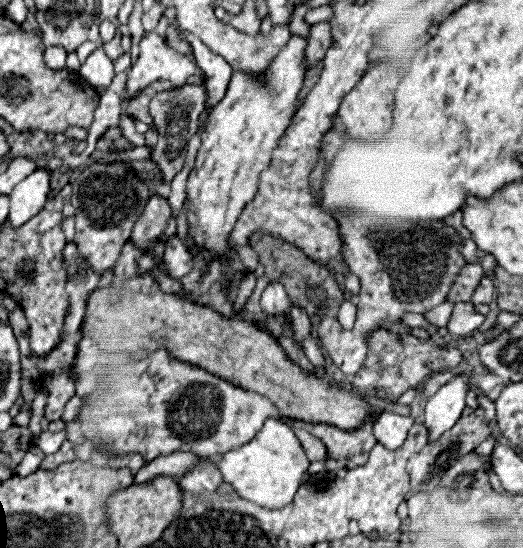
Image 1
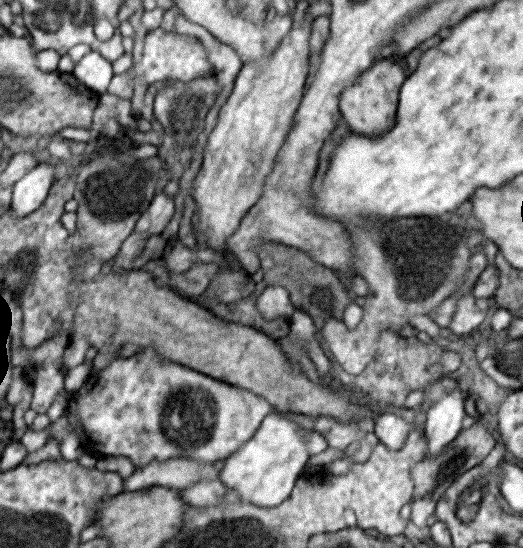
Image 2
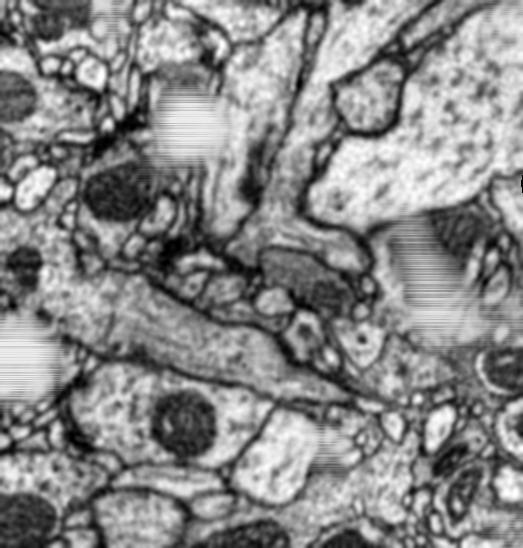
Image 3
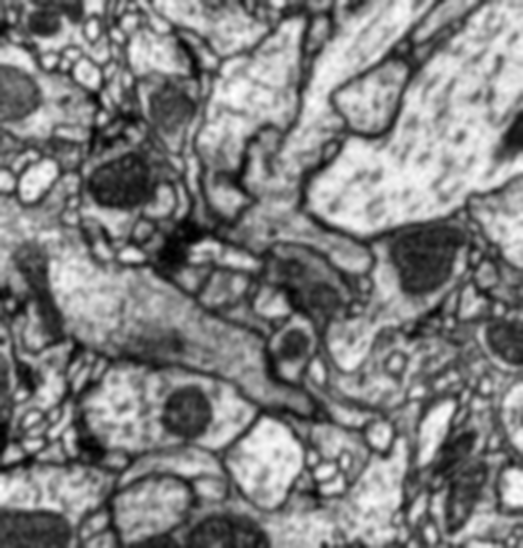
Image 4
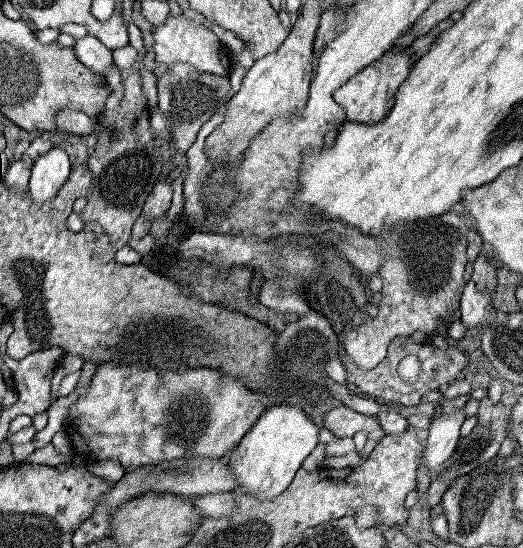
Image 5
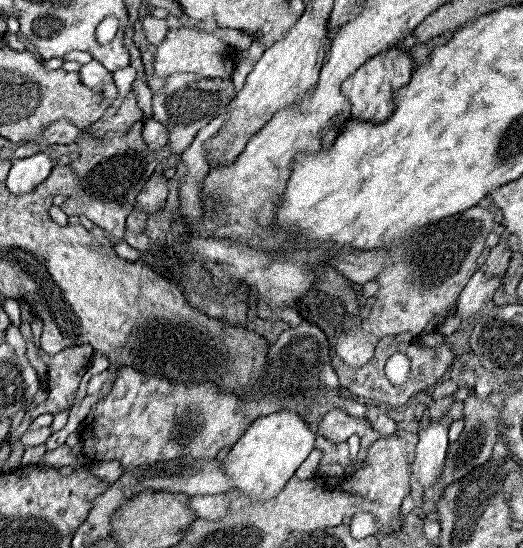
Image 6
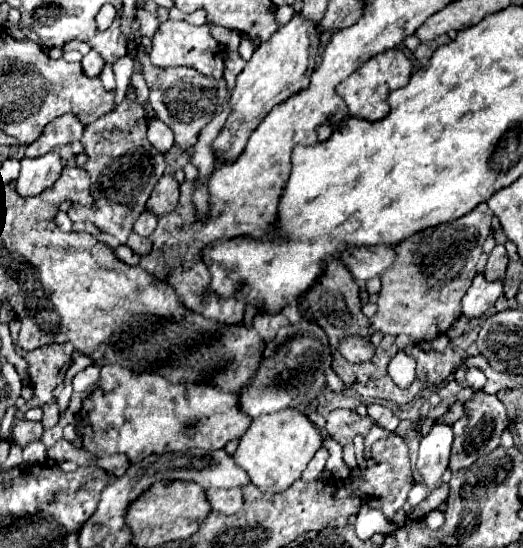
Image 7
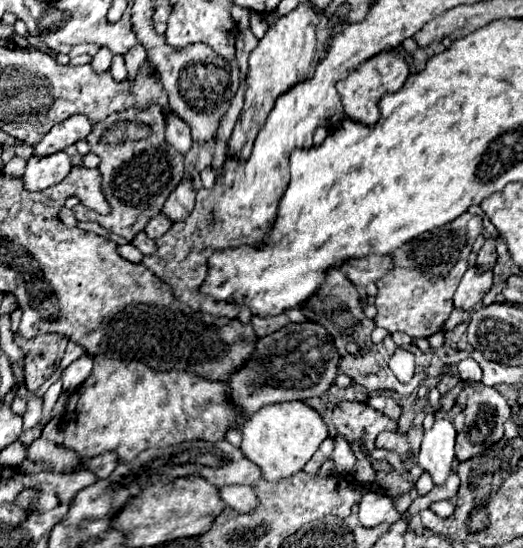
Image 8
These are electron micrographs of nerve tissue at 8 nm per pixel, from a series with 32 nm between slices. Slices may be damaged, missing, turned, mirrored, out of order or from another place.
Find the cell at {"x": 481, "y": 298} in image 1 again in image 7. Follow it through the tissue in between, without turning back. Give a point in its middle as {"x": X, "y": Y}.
{"x": 497, "y": 265}

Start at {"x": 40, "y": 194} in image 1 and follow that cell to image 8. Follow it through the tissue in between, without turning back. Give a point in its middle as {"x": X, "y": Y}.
{"x": 44, "y": 173}

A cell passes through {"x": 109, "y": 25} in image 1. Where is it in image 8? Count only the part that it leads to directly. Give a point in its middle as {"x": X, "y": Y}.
{"x": 117, "y": 9}

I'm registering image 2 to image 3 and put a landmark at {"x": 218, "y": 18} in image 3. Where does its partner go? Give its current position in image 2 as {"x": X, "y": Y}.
{"x": 231, "y": 33}

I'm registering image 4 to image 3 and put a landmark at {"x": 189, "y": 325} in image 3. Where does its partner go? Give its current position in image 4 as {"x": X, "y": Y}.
{"x": 195, "y": 321}

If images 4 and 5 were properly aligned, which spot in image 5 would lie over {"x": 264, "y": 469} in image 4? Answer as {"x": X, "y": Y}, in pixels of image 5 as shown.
{"x": 269, "y": 461}

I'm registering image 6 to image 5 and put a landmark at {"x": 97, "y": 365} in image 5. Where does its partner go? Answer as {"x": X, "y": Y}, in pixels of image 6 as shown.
{"x": 121, "y": 366}

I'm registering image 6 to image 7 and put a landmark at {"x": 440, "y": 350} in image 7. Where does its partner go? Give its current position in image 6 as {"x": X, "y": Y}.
{"x": 436, "y": 347}

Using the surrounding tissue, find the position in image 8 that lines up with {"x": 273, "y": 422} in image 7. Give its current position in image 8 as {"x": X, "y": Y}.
{"x": 275, "y": 414}

